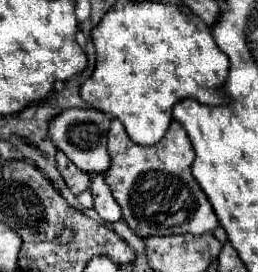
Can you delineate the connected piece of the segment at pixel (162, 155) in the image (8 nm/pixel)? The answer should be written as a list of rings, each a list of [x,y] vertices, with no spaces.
[[[114,119],[108,133],[108,151],[112,157],[112,165],[104,173],[104,179],[110,185],[116,203],[122,207],[122,219],[138,237],[146,239],[146,237],[182,235],[182,233],[202,235],[202,233],[212,233],[218,227],[218,217],[214,215],[214,209],[206,193],[200,189],[200,185],[192,177],[190,165],[194,161],[194,149],[188,139],[188,133],[184,133],[184,127],[178,121],[172,121],[170,129],[166,131],[160,143],[152,147],[140,147],[126,135],[124,125],[118,119]]]

